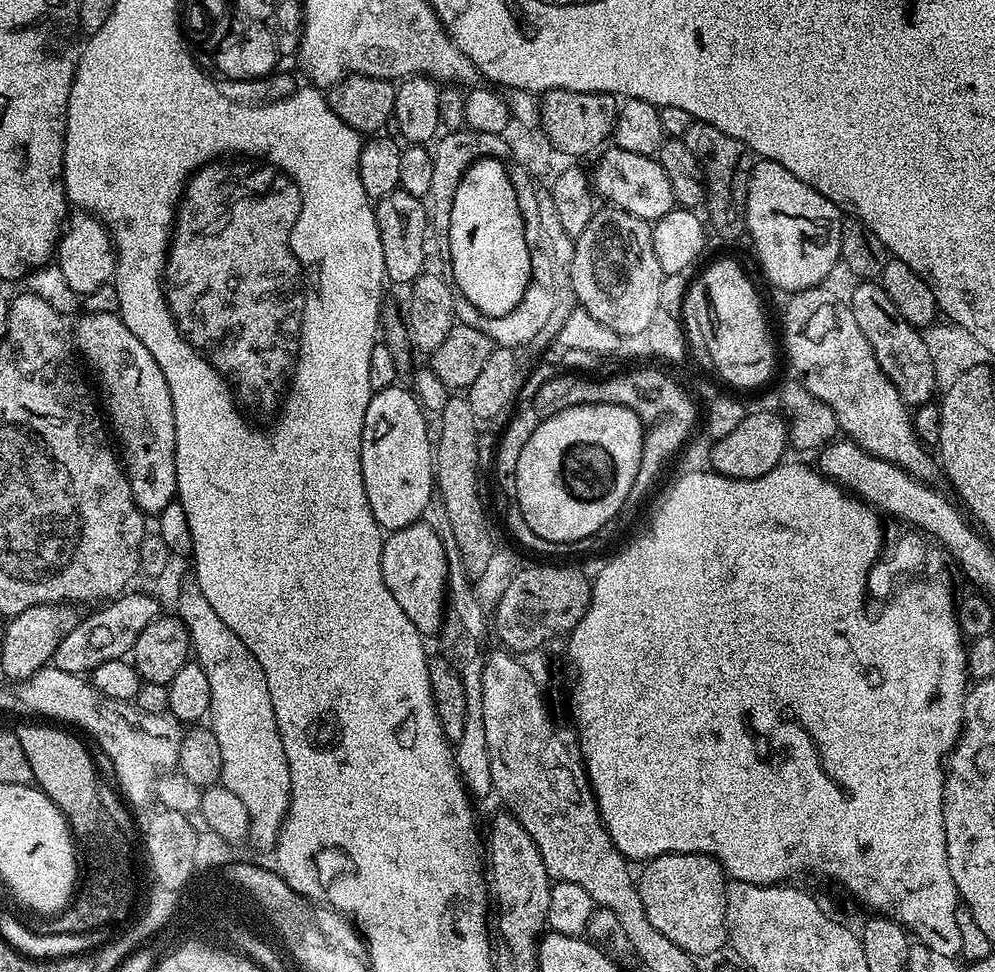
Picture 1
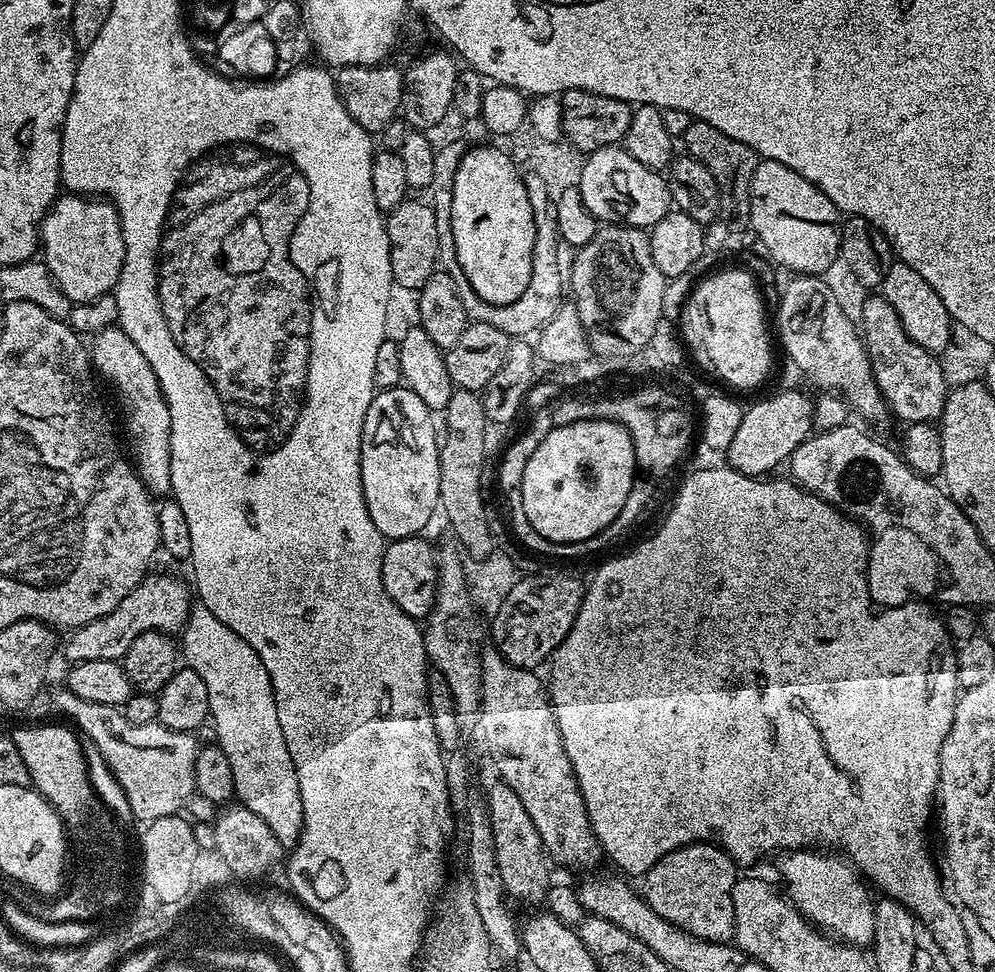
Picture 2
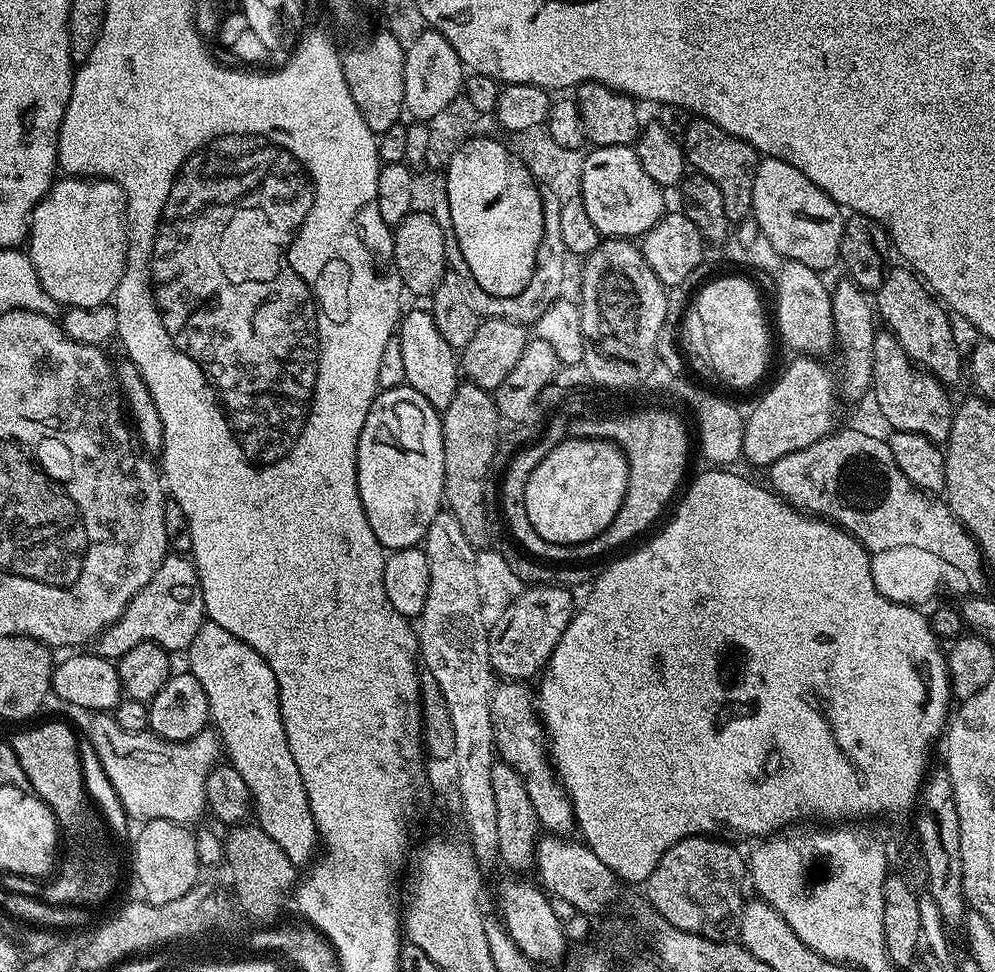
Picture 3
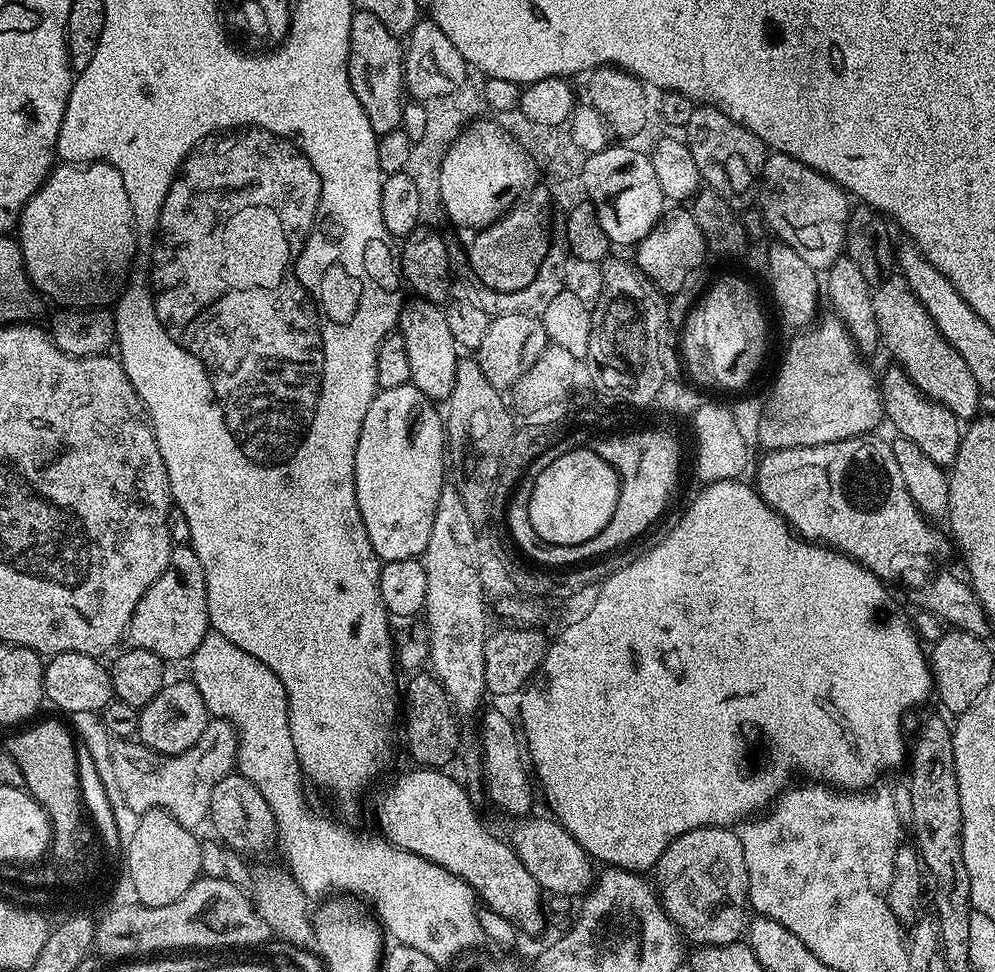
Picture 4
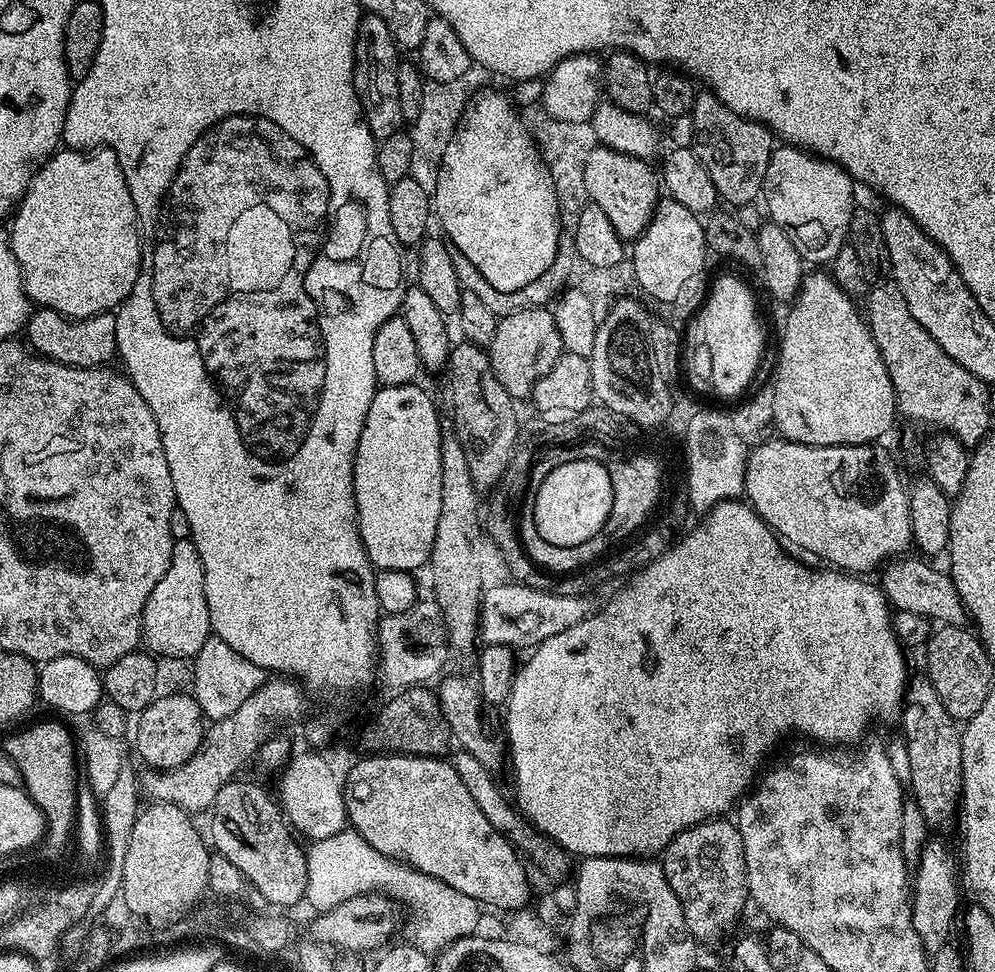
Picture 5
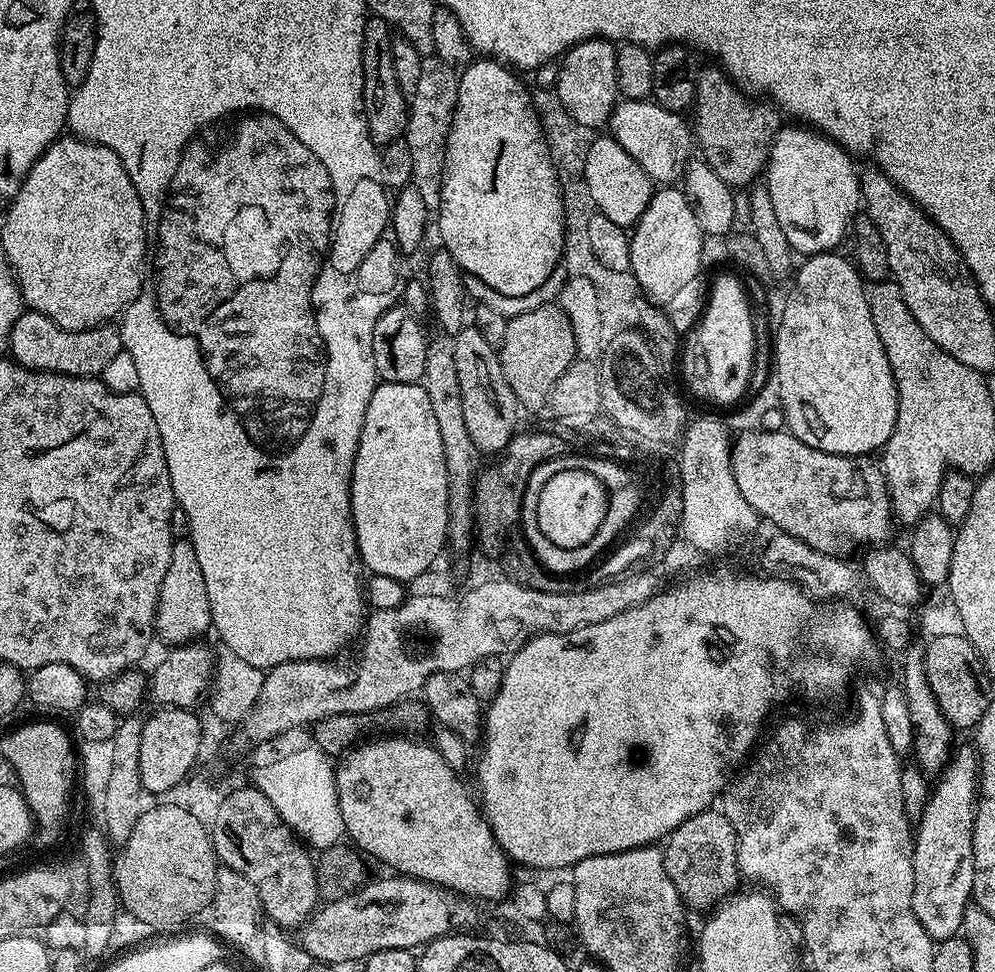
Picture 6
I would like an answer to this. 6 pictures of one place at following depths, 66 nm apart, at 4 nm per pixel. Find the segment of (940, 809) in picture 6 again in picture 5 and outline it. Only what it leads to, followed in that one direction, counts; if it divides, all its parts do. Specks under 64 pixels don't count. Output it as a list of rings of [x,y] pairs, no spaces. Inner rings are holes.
[[[929,841],[920,856],[920,863],[916,866],[912,880],[912,917],[914,918],[914,930],[918,930],[918,936],[922,939],[923,948],[929,955],[935,955],[938,950],[947,947],[949,936],[954,922],[958,920],[958,864],[956,864],[947,848],[935,842]]]

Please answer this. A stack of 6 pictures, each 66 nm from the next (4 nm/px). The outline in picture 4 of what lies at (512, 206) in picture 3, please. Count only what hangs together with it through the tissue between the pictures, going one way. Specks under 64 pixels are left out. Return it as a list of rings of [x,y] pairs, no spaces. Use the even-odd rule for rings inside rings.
[[[476,124],[468,136],[460,139],[460,144],[452,147],[452,152],[442,159],[441,166],[441,205],[443,215],[453,224],[454,234],[468,255],[467,267],[486,282],[496,292],[517,292],[538,274],[548,253],[550,232],[546,227],[549,219],[550,193],[539,169],[534,162],[524,158],[524,152],[492,124]]]

